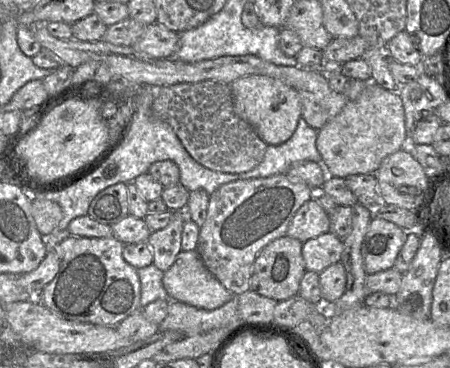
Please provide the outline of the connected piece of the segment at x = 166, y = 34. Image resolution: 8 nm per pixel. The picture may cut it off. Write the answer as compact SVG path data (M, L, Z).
M155 22L147 25L144 33L132 47L153 58L174 57L179 47L180 35Z

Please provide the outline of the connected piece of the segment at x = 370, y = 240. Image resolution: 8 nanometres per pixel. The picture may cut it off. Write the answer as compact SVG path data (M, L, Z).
M373 217L365 234L361 253L367 275L394 267L406 241L407 231L382 218Z

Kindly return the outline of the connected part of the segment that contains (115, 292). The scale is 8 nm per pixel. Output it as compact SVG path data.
M81 236L66 237L59 244L57 244L55 248L50 248L55 250L55 252L57 253L60 260L60 268L54 279L43 288L40 294L36 295L37 301L42 303L45 307L47 307L49 310L51 310L58 316L70 321L90 323L107 327L116 327L120 322L122 322L128 316L130 316L131 314L133 314L138 310L143 309L140 305L140 280L138 272L137 269L129 265L123 259L122 256L123 246L124 244L115 237L111 238L86 238Z

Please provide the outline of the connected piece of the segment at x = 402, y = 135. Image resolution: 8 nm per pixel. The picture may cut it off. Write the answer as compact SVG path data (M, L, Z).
M369 81L354 100L318 131L316 147L327 175L345 179L350 175L375 173L384 158L407 145L405 113L398 92Z

